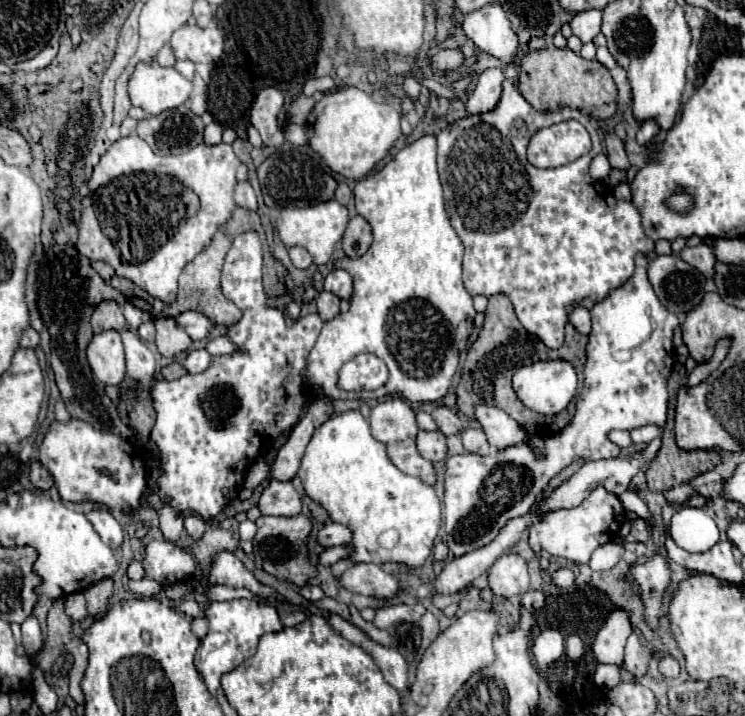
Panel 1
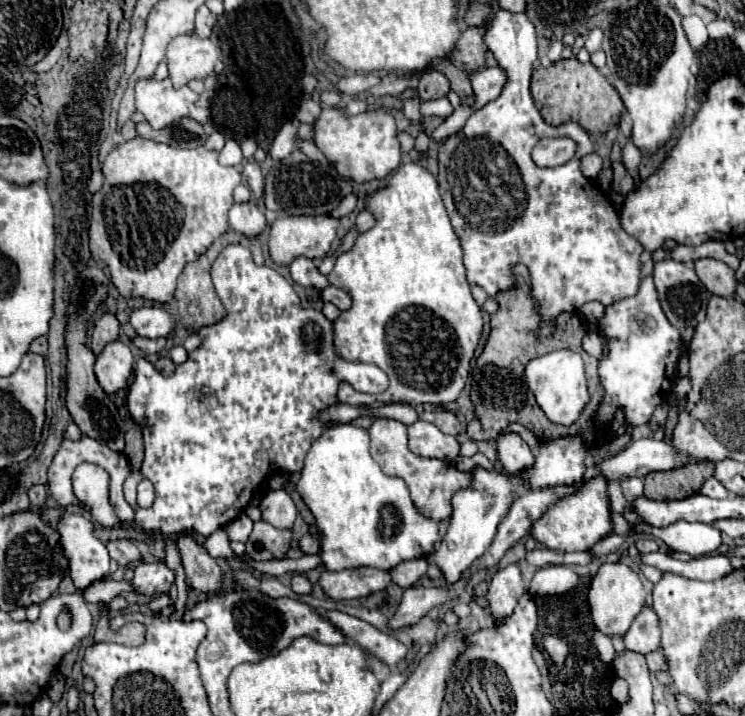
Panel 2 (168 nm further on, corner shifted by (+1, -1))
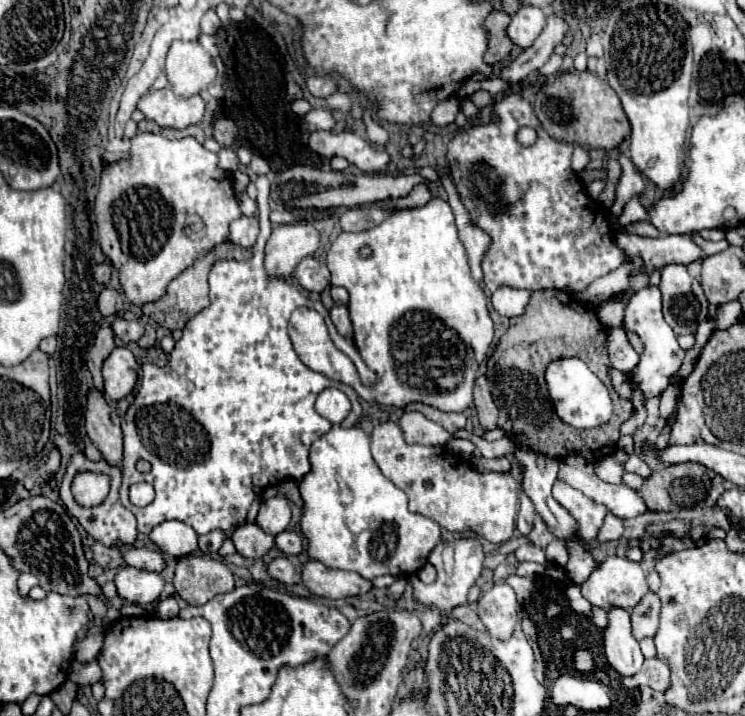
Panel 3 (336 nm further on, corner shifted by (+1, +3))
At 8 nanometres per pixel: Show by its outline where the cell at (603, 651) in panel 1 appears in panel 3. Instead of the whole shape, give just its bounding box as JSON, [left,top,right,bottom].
[581,557,649,609]

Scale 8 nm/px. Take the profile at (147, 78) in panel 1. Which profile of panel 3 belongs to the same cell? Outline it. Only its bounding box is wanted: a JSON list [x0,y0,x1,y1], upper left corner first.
[137,89,205,129]

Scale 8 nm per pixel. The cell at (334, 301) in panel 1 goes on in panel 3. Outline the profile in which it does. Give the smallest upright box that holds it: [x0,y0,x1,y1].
[331,305,353,337]

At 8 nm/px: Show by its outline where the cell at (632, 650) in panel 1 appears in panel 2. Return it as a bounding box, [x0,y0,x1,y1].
[623,607,659,655]

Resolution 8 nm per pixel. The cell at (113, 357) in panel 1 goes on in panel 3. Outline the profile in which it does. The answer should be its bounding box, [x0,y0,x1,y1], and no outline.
[103,347,137,401]

